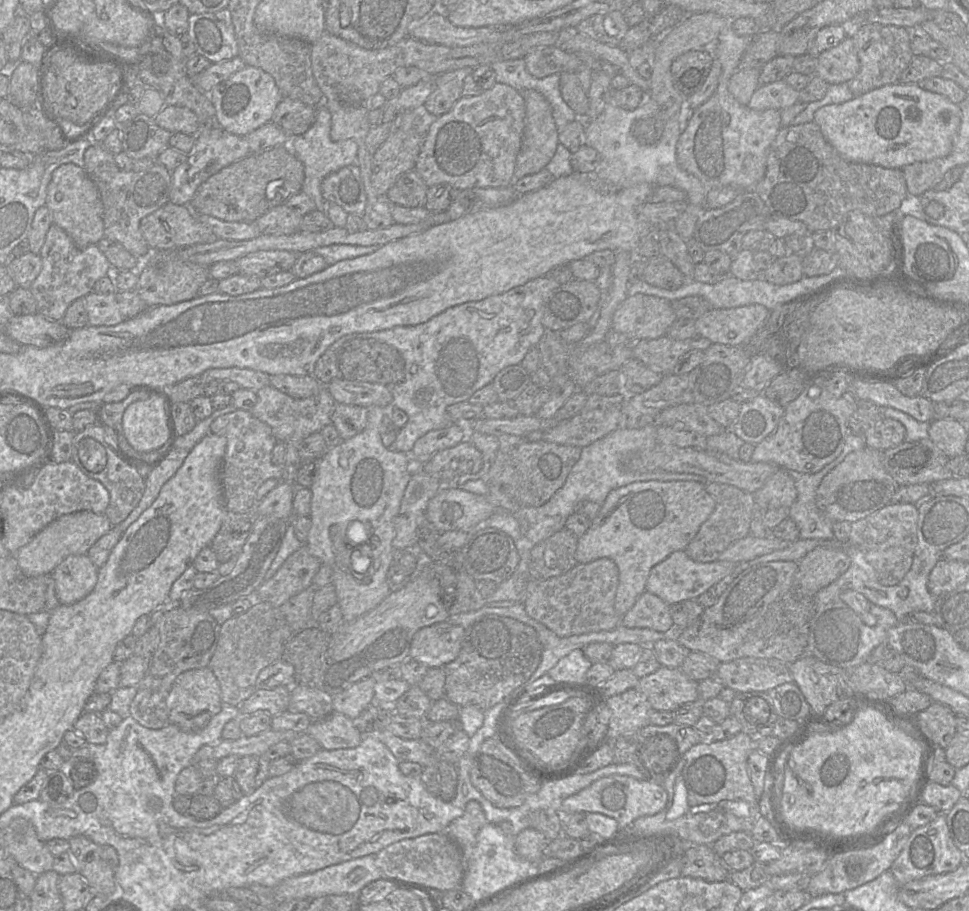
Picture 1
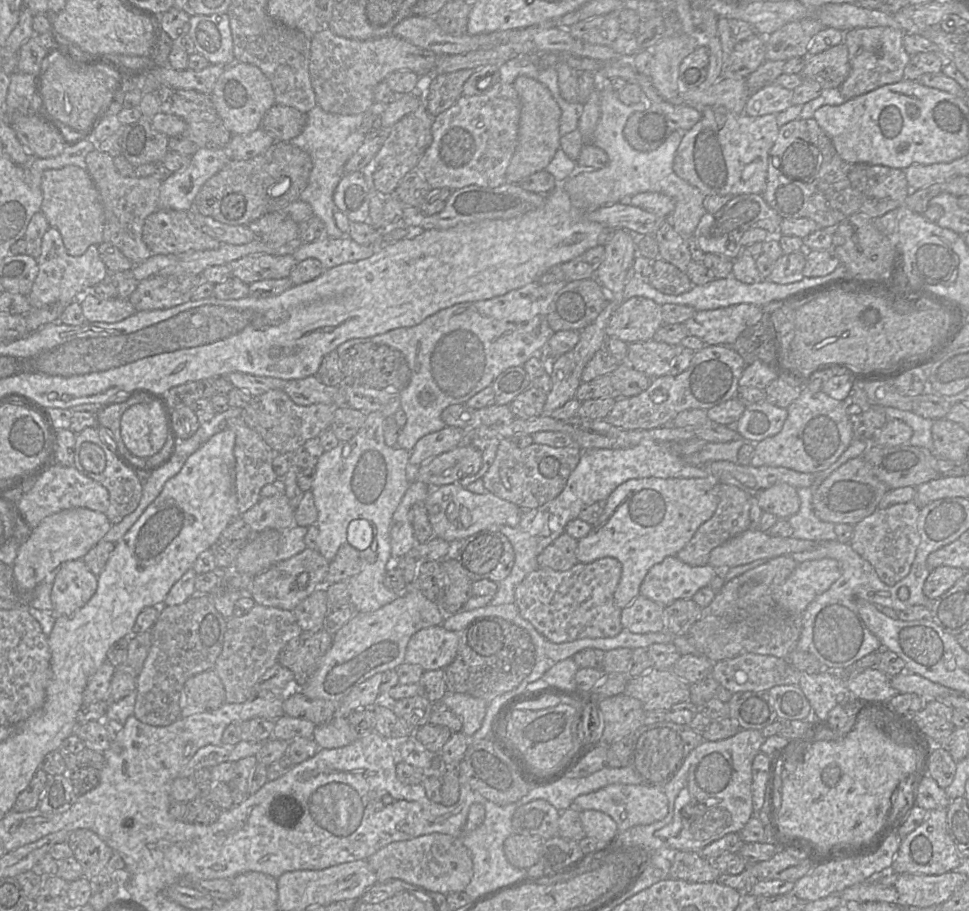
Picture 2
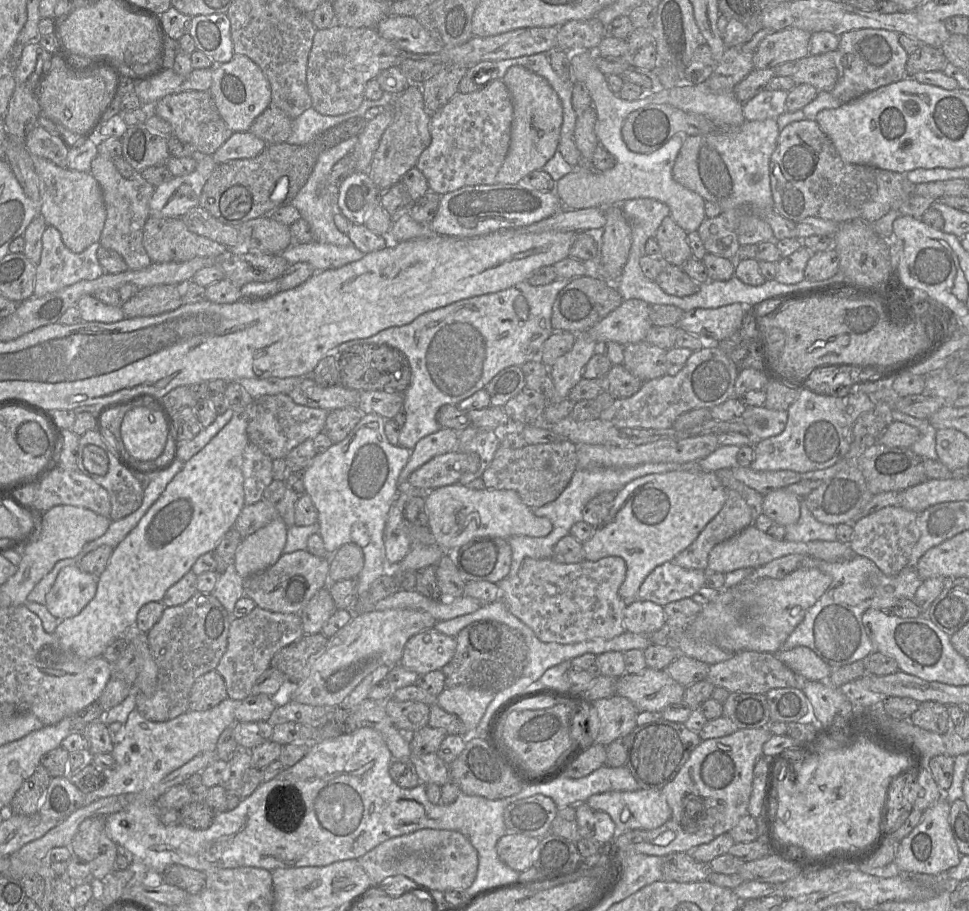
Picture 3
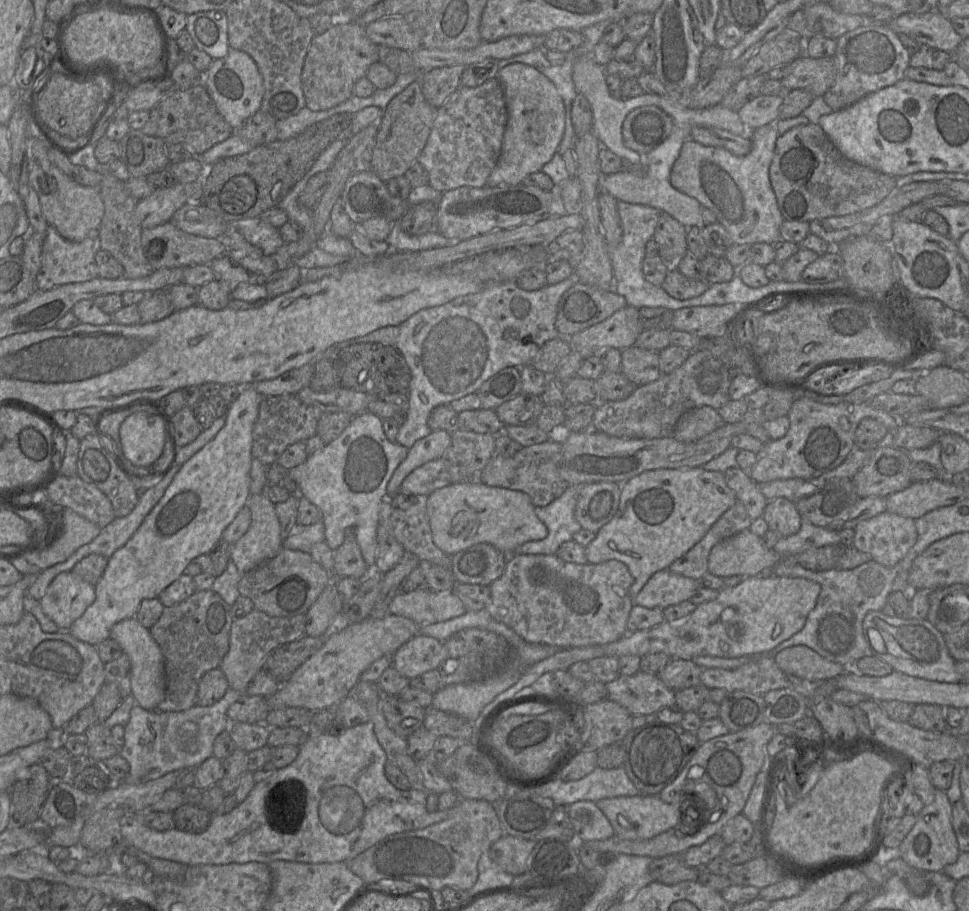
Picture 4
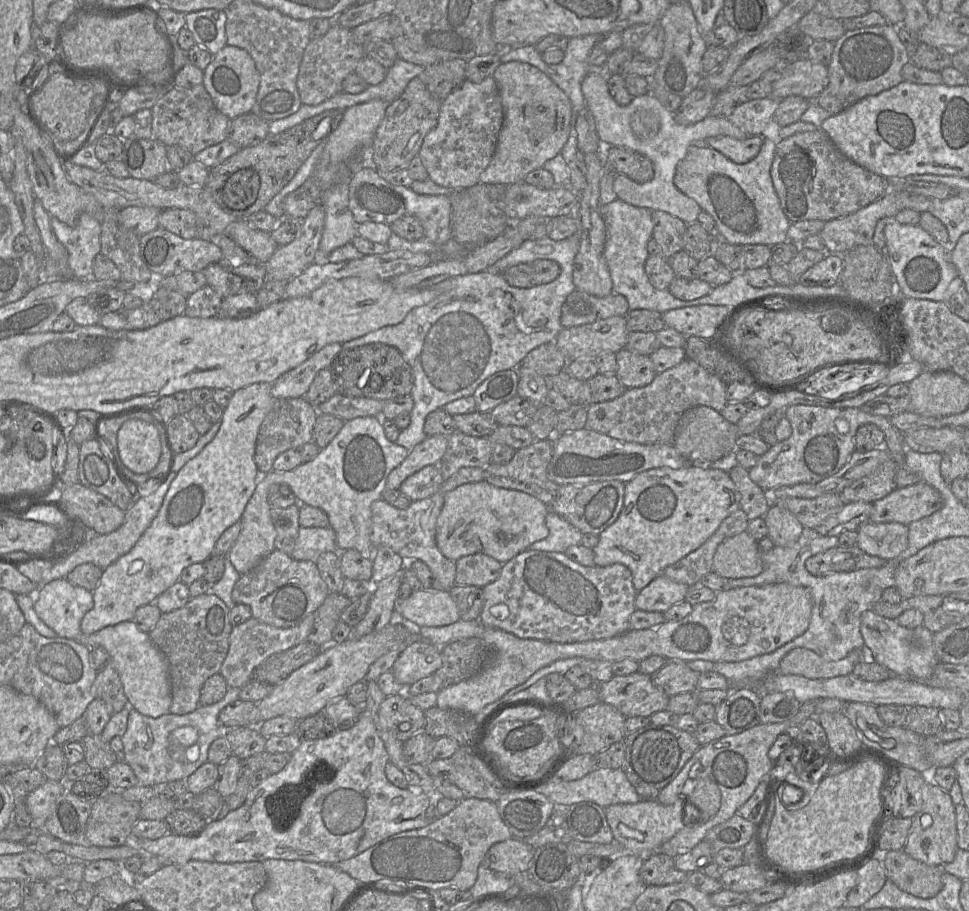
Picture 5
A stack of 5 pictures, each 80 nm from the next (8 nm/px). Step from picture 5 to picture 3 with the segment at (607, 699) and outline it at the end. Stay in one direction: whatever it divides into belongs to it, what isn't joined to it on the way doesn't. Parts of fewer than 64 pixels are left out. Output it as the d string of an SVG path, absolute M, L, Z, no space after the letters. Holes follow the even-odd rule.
M646 668L639 674L623 674L616 682L616 694L633 703L639 712L662 712L671 705L683 703L685 687L670 677L666 670Z

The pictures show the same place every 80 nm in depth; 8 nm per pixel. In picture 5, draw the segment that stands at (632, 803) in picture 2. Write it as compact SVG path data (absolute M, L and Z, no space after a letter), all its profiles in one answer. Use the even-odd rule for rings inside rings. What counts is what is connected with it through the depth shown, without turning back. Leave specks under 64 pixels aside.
M641 799L635 804L615 804L605 808L605 815L614 841L629 854L647 856L671 839L684 827L683 806L685 799L662 805L657 800Z

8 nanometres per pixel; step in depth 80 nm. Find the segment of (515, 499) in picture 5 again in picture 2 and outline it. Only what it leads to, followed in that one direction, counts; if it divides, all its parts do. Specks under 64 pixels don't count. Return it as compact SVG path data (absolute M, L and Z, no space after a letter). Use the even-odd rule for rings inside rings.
M459 483L432 488L425 500L425 508L435 537L451 544L456 544L481 530L500 531L502 526L516 527L522 515L522 509L515 504L490 492L470 492Z

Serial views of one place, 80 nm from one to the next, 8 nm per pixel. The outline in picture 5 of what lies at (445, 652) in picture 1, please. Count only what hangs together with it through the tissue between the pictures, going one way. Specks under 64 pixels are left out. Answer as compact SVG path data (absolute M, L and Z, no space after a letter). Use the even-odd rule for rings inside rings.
M416 638L401 649L391 671L395 680L406 688L416 681L434 674L441 665L440 647Z

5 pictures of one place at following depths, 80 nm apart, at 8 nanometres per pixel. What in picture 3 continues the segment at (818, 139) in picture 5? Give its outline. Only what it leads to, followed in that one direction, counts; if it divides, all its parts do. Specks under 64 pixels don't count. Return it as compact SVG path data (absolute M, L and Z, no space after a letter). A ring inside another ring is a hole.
M801 120L788 124L779 132L777 145L770 159L770 184L774 210L795 223L807 217L818 217L844 223L863 220L874 223L890 210L899 209L911 196L911 184L906 174L844 162L831 139L817 121Z

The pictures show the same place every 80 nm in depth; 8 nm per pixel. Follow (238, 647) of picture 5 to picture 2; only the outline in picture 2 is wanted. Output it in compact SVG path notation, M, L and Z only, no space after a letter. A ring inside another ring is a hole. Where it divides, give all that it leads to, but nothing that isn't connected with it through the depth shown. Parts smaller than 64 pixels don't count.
M258 604L246 615L227 619L222 652L214 665L225 689L225 702L243 704L259 678L278 663L280 651L302 632L292 611Z

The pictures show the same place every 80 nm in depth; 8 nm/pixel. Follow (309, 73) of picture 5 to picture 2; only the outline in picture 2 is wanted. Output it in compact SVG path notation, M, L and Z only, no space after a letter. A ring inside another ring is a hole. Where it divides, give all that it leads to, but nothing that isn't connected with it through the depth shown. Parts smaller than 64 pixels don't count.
M322 27L311 39L310 78L317 105L324 111L339 115L356 115L370 109L374 88L398 70L411 70L421 77L433 75L439 55L409 41L388 35L370 40L349 39Z

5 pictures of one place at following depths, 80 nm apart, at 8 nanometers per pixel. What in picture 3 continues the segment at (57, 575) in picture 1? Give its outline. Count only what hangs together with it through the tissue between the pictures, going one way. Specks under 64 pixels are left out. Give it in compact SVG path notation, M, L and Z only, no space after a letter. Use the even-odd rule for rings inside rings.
M78 565L61 569L52 588L46 595L45 607L59 621L78 615L95 597L98 578L82 571Z

